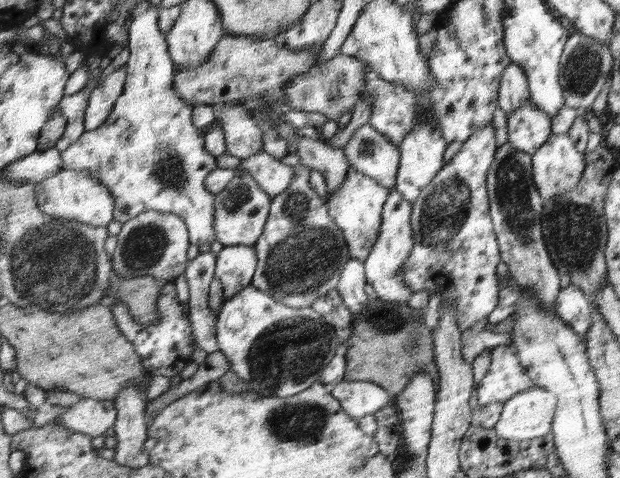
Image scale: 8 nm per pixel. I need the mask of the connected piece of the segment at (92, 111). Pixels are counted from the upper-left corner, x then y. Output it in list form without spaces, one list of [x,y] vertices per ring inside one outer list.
[[[122,65],[108,75],[98,87],[93,88],[85,110],[84,130],[96,130],[107,120],[115,106],[115,102],[123,94],[127,82],[127,68]]]

